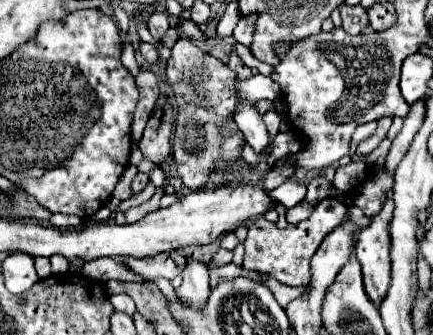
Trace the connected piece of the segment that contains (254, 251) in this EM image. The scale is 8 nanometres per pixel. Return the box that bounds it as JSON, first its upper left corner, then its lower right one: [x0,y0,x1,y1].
[244,199,346,287]

